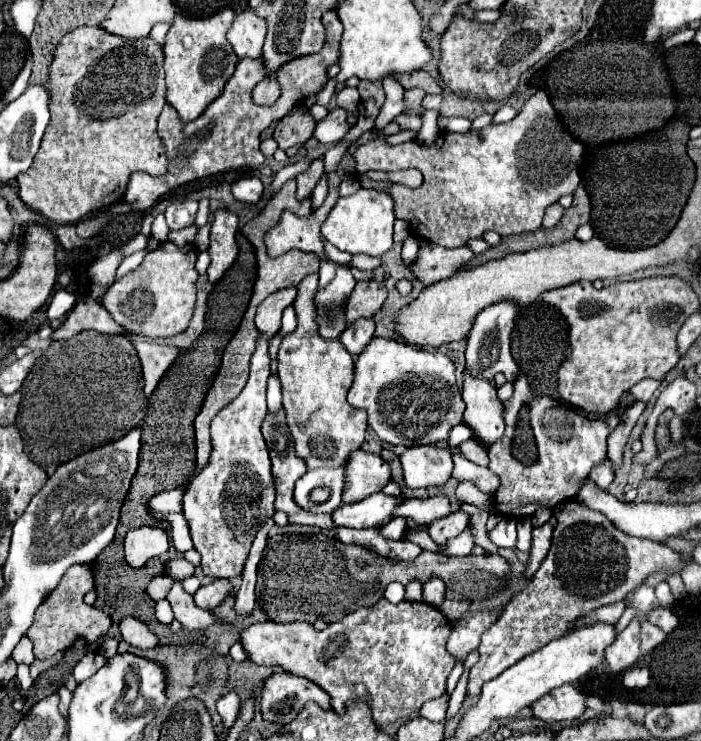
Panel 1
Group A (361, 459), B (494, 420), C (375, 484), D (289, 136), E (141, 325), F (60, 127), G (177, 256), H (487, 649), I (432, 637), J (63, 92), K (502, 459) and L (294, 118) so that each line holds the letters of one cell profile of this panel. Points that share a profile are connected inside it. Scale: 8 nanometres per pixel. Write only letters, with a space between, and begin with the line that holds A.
A C
B
D L
E G
F J
H
I
K

